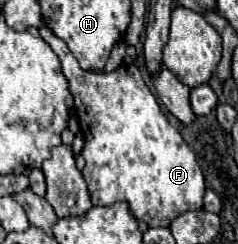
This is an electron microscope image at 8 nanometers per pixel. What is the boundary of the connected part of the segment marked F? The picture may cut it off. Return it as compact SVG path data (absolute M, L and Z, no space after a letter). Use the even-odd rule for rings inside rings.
M46 25L40 27L42 39L54 49L54 53L62 61L62 71L70 83L70 93L74 95L74 107L80 131L84 135L84 151L82 157L86 159L86 167L82 169L84 181L88 185L92 205L108 207L112 203L128 203L130 213L144 221L148 227L164 227L170 225L172 219L186 211L194 211L202 207L202 197L206 191L202 167L196 161L194 151L170 125L168 117L160 109L156 97L144 83L136 65L120 65L118 69L104 73L104 71L84 71L80 69L76 57L70 53L66 43L58 39Z

